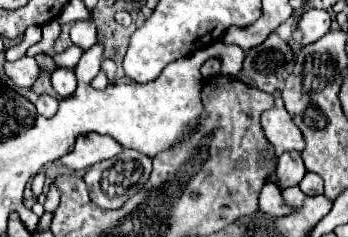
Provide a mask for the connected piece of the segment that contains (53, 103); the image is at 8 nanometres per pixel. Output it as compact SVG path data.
M39 96L35 108L37 108L37 112L39 112L41 116L51 118L51 116L55 116L55 112L57 112L57 108L59 108L59 100L53 98L53 96Z

